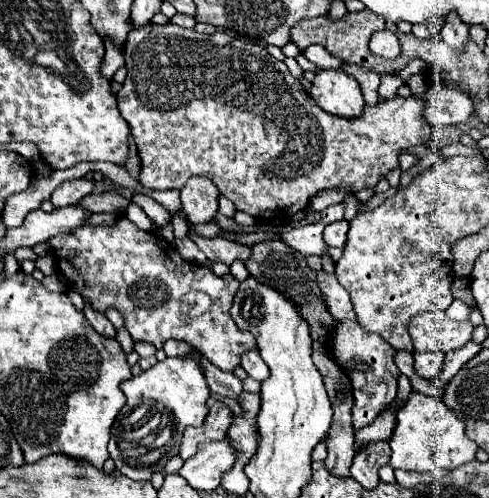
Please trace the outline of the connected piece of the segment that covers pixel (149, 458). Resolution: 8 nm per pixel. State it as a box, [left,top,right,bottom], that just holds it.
[109,357,209,481]

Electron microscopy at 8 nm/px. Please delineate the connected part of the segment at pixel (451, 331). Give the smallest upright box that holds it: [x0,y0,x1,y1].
[407,313,473,351]

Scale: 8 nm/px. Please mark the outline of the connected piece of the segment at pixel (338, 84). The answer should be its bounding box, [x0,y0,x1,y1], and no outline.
[309,69,365,117]

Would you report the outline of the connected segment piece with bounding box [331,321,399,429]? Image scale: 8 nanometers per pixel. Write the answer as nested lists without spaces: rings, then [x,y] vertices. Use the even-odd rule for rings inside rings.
[[[339,321],[331,337],[331,347],[333,347],[333,357],[337,361],[345,361],[345,367],[349,367],[353,381],[353,397],[355,397],[353,429],[361,429],[369,425],[377,417],[377,413],[381,413],[381,409],[385,409],[397,395],[399,369],[393,363],[395,349],[379,335],[361,329],[357,321]]]

